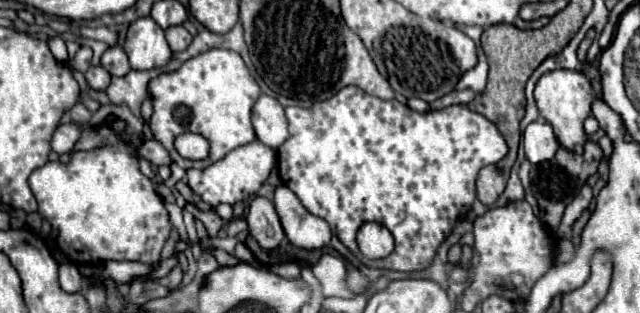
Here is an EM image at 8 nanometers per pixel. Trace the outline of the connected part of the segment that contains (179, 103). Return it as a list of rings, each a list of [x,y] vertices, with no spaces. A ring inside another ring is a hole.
[[[208,50],[196,58],[186,60],[176,72],[172,74],[160,74],[158,78],[154,78],[150,82],[150,94],[154,98],[154,114],[150,118],[150,130],[152,136],[168,150],[170,158],[182,166],[184,170],[188,168],[206,168],[214,162],[218,162],[220,158],[224,158],[228,152],[232,152],[238,146],[250,144],[256,140],[252,122],[250,122],[250,110],[254,106],[254,102],[260,96],[260,88],[256,84],[256,80],[250,76],[244,60],[240,58],[240,54],[232,54],[232,50]],[[186,132],[194,132],[194,134],[202,134],[208,144],[210,144],[210,154],[204,160],[186,160],[182,158],[176,150],[174,150],[174,138]]]

